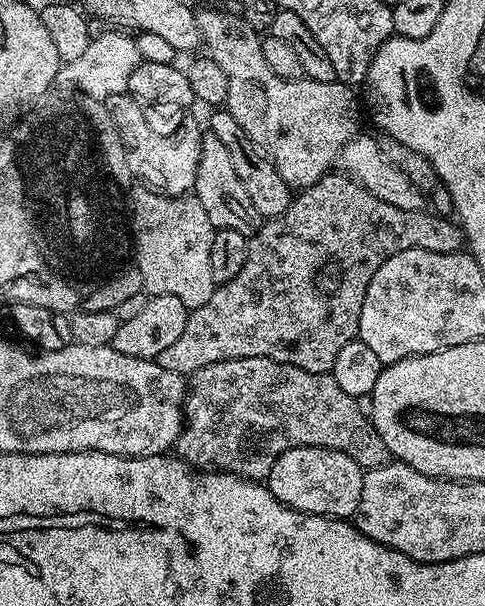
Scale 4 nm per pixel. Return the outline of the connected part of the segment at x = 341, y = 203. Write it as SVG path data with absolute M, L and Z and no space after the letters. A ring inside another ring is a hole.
M344 173L324 174L315 185L300 191L290 201L285 214L268 219L249 238L243 272L239 272L235 280L218 285L211 300L190 313L183 336L179 336L179 340L175 340L175 344L170 344L164 352L159 352L155 361L182 376L190 376L220 361L240 358L266 358L298 366L312 374L330 373L343 344L357 338L359 312L363 308L363 296L367 296L371 276L375 276L385 258L416 246L431 252L455 254L462 249L463 231L456 221L448 217L383 204L383 200L371 196L367 188Z

